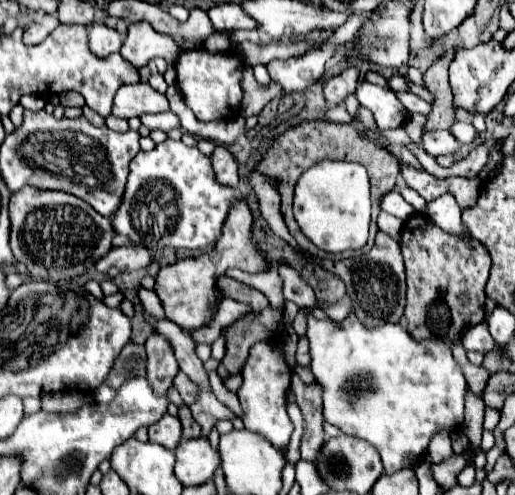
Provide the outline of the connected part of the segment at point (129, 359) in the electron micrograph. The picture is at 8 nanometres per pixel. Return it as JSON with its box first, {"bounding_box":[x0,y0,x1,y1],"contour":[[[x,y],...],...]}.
{"bounding_box":[106,341,146,389],"contour":[[[134,341],[126,343],[126,347],[118,355],[114,367],[110,369],[110,375],[106,377],[106,385],[112,387],[112,389],[118,389],[118,387],[122,387],[122,383],[126,383],[126,379],[130,379],[134,375],[146,377],[146,367],[144,365],[146,365],[144,345],[138,345]]]}

